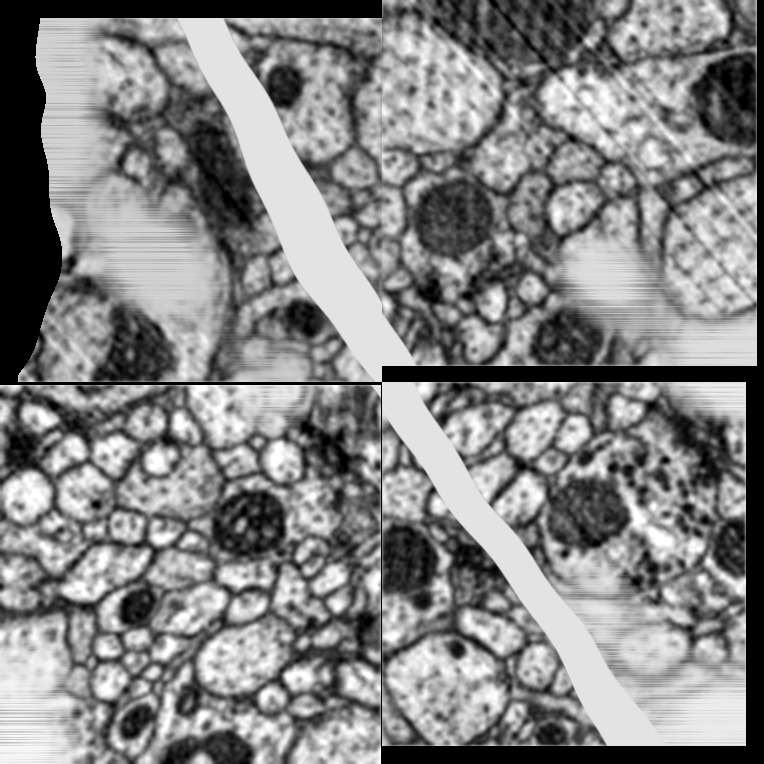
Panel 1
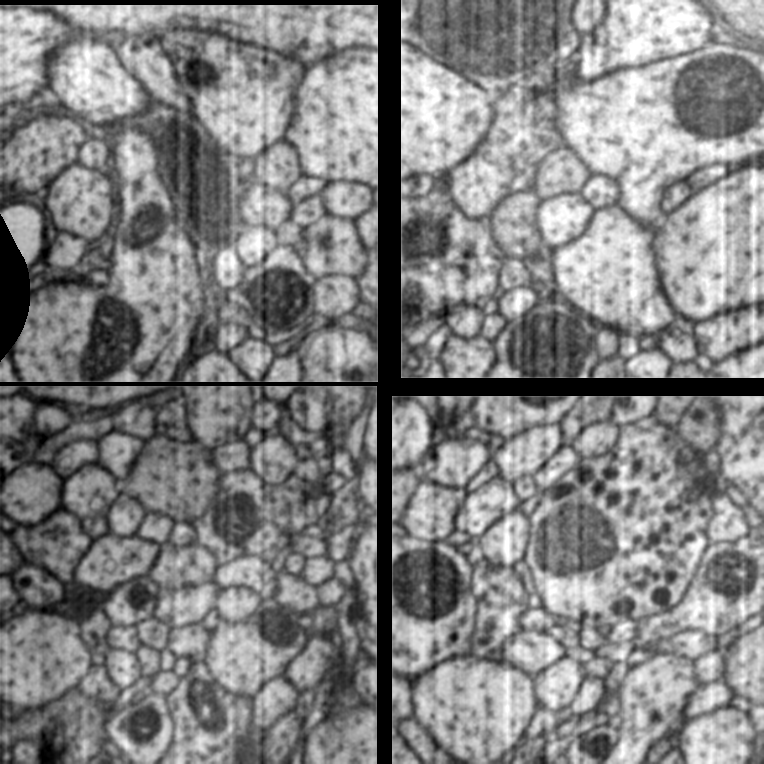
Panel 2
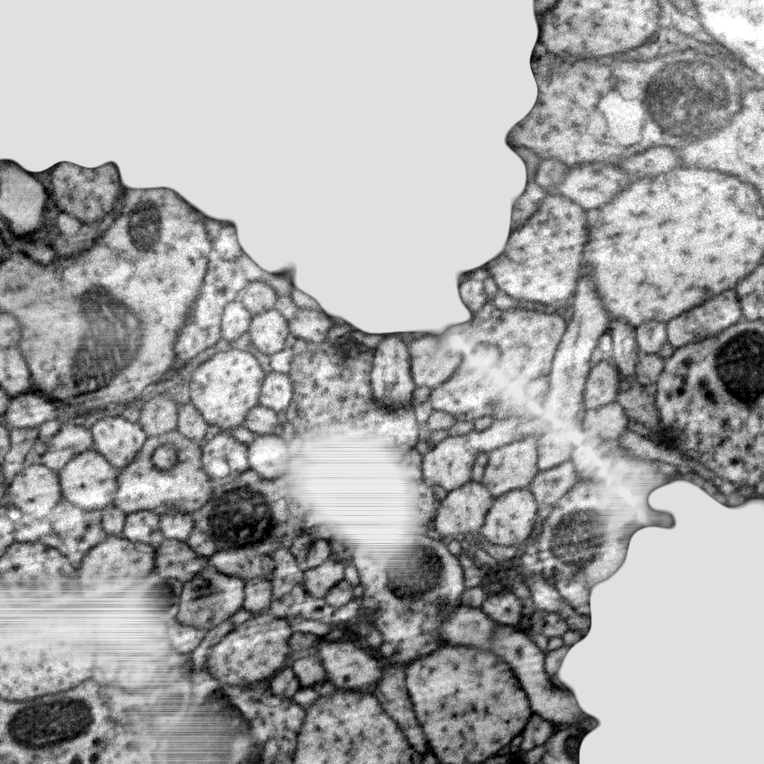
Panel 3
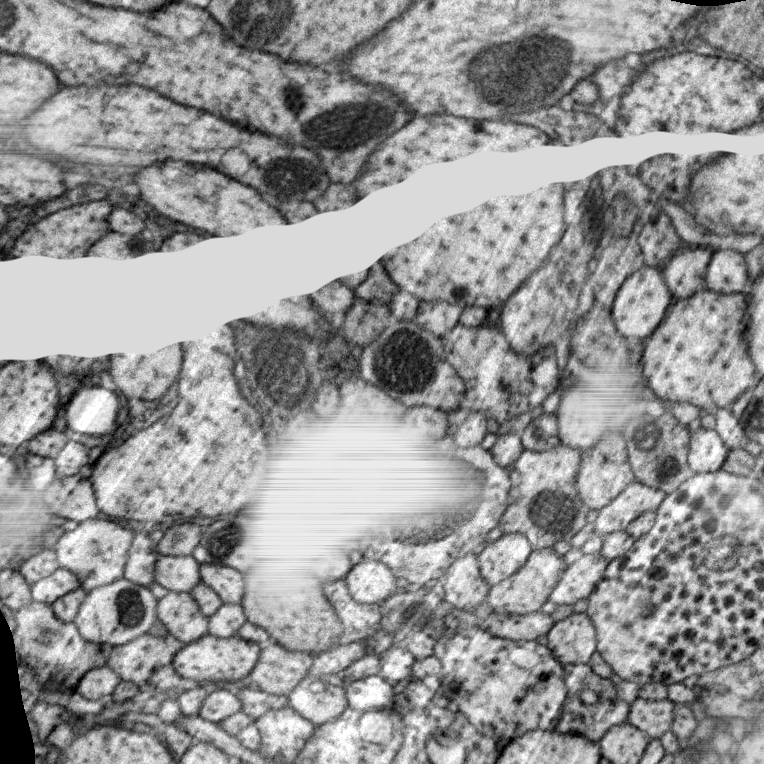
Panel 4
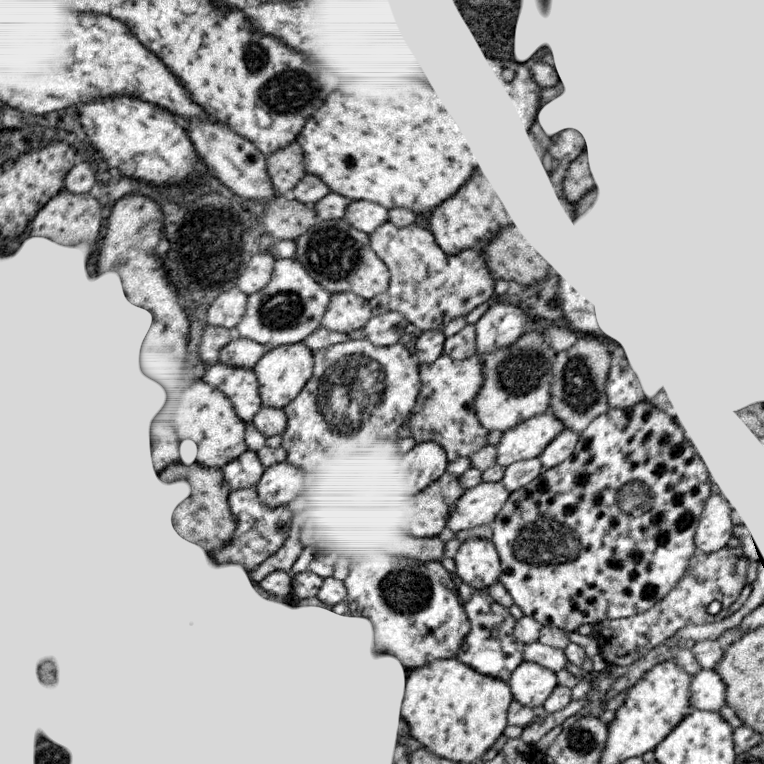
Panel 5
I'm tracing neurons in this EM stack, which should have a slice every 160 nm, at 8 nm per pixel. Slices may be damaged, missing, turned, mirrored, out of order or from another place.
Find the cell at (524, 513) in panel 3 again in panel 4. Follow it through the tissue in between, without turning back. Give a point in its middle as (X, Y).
(573, 640)

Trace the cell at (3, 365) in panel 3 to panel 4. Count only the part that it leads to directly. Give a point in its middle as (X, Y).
(69, 496)

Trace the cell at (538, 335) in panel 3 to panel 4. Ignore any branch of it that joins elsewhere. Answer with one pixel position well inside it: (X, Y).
(604, 474)

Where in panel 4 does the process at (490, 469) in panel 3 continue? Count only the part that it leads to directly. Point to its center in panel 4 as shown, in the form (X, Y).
(634, 501)

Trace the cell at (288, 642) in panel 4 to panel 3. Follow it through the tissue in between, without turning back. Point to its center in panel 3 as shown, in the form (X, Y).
(141, 487)

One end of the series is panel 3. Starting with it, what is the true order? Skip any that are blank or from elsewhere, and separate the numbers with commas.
3, 1, 2, 5, 4

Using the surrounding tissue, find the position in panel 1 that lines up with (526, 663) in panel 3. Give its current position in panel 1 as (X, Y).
(504, 653)

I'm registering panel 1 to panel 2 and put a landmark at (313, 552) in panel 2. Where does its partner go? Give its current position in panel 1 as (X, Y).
(328, 559)

